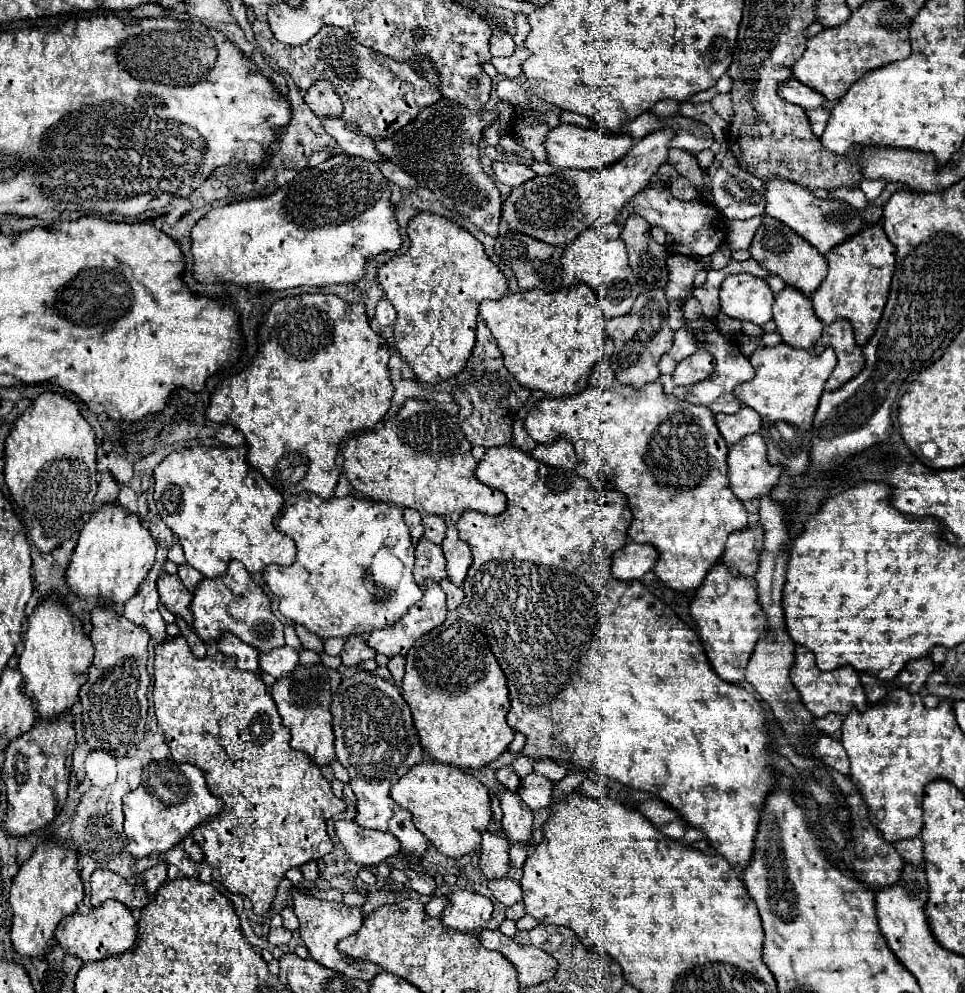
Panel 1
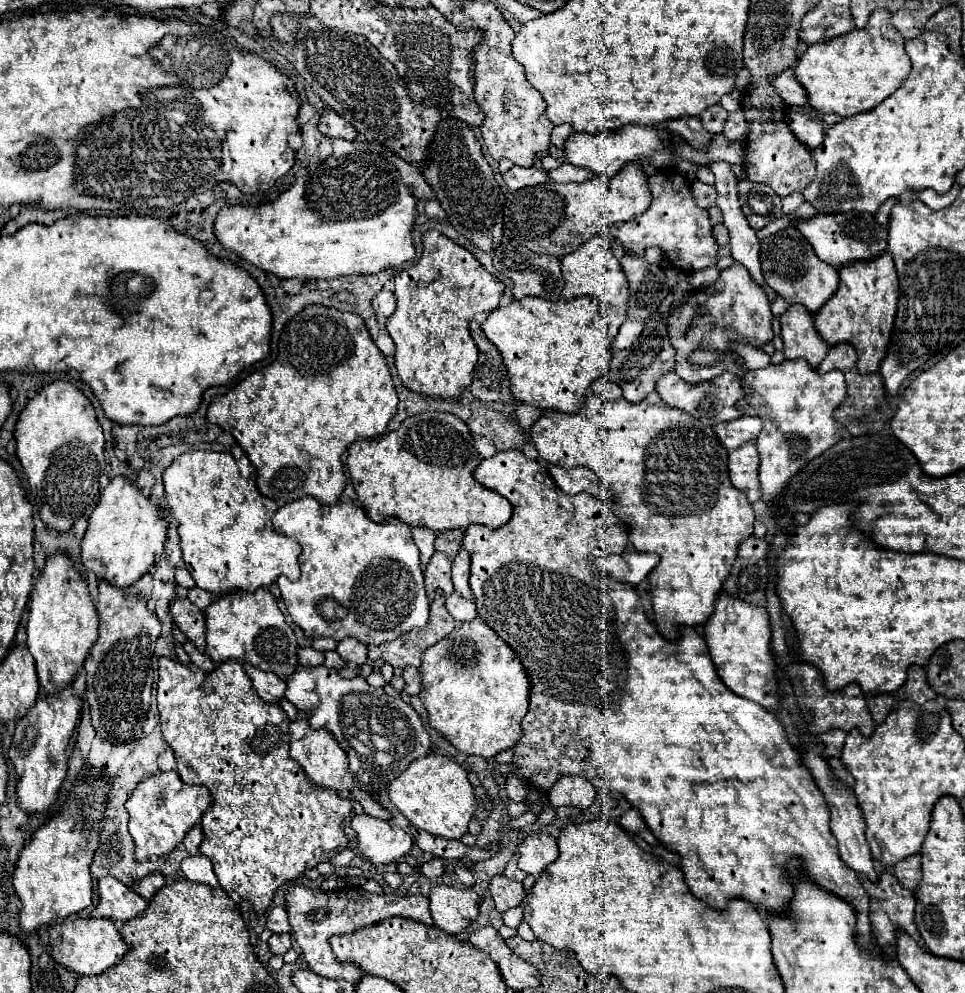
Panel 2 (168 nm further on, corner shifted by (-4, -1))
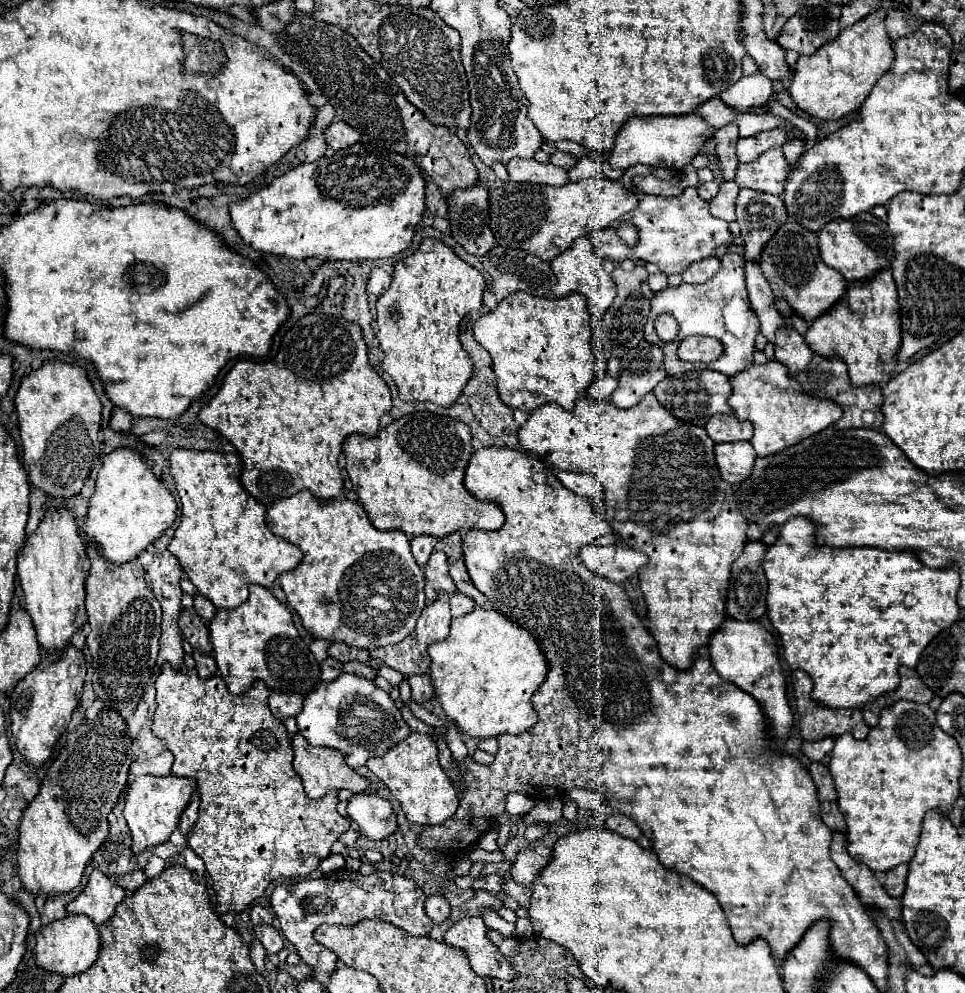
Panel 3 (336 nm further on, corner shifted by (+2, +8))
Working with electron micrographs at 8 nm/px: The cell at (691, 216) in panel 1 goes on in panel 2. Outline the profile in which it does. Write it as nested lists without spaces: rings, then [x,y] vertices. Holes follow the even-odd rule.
[[[666,168],[650,176],[648,182],[652,190],[650,208],[628,222],[610,226],[606,230],[606,236],[618,238],[624,250],[630,248],[638,256],[648,246],[660,246],[670,262],[682,270],[704,270],[712,266],[718,260],[718,244],[712,236],[712,224],[708,220],[708,212],[692,202],[692,192],[690,186],[684,182],[684,174],[676,172],[674,168]]]

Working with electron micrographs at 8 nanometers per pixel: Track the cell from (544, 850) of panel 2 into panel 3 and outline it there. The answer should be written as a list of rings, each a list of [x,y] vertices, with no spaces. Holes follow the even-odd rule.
[[[528,847],[518,853],[516,863],[510,869],[512,879],[522,887],[532,887],[532,883],[538,879],[540,871],[550,863],[552,851],[546,847]]]

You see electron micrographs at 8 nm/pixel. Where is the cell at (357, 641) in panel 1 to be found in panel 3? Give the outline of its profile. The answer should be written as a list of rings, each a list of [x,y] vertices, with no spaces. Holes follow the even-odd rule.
[[[332,643],[328,655],[334,657],[336,661],[340,661],[340,663],[346,663],[346,661],[368,663],[370,661],[370,653],[366,649],[354,649],[354,647],[346,645],[346,643]]]

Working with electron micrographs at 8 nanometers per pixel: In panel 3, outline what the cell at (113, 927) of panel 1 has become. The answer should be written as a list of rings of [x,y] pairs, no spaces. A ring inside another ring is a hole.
[[[66,915],[64,919],[58,919],[36,933],[36,947],[34,947],[36,965],[62,977],[84,973],[98,959],[98,953],[100,953],[98,927],[86,915]]]

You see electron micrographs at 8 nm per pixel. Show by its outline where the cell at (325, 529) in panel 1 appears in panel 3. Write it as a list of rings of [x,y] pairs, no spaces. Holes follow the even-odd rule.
[[[300,491],[288,499],[280,499],[278,503],[274,503],[268,513],[266,513],[266,525],[268,529],[294,543],[302,553],[304,553],[304,559],[300,563],[298,569],[292,569],[288,573],[282,573],[280,575],[280,585],[286,593],[286,599],[290,603],[290,607],[300,615],[302,619],[302,625],[304,629],[314,637],[314,639],[326,639],[326,641],[342,641],[350,647],[356,647],[356,649],[374,649],[374,647],[386,647],[386,645],[396,645],[398,641],[402,641],[404,637],[410,635],[410,631],[414,631],[414,625],[420,617],[420,611],[426,607],[426,597],[424,597],[424,571],[416,565],[412,553],[410,553],[410,541],[408,537],[404,537],[402,531],[378,531],[370,525],[364,509],[360,503],[352,503],[348,499],[330,499],[330,501],[324,501],[324,499],[316,499],[314,495],[310,495],[308,491]]]

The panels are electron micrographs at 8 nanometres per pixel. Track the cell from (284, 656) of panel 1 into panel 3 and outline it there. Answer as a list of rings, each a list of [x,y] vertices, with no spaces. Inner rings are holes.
[[[342,673],[332,683],[320,683],[306,697],[304,709],[296,721],[300,733],[314,747],[330,747],[340,751],[352,769],[364,767],[370,757],[384,755],[410,733],[410,727],[404,723],[402,713],[390,695],[376,687],[372,681],[352,673]]]

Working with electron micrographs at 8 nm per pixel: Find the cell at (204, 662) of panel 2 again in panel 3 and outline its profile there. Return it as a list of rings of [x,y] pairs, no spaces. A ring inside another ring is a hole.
[[[194,651],[194,661],[196,661],[196,671],[198,671],[198,677],[212,677],[218,673],[216,665],[214,665],[214,657],[212,655],[204,655],[200,651]]]

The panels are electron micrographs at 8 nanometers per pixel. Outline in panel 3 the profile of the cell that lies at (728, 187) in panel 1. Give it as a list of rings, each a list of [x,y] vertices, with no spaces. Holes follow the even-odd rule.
[[[740,189],[736,199],[736,221],[744,239],[744,257],[750,257],[750,261],[758,263],[766,241],[788,221],[788,215],[780,197]]]

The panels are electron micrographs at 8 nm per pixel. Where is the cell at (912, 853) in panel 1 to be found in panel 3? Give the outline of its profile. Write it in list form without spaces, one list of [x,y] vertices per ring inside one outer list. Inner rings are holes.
[[[898,865],[886,873],[884,887],[890,893],[890,897],[902,897],[906,887],[906,873],[908,873],[908,865]]]

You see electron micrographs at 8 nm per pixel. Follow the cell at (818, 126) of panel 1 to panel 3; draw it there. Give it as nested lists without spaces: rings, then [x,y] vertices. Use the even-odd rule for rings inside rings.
[[[792,139],[782,147],[782,153],[784,153],[788,165],[794,165],[800,159],[800,155],[804,153],[804,145],[802,145],[800,139]]]

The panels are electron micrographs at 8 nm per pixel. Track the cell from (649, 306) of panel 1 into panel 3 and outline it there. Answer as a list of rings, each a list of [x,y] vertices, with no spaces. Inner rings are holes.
[[[642,341],[636,349],[632,349],[620,361],[622,375],[618,379],[618,389],[612,393],[610,401],[614,401],[614,405],[620,409],[634,407],[666,377],[662,359],[662,349],[658,345],[650,345],[648,341]]]

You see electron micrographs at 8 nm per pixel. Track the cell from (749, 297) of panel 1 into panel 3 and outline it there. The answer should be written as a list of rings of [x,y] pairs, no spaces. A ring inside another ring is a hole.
[[[726,253],[720,259],[718,273],[702,285],[682,283],[680,287],[666,287],[666,289],[654,293],[652,299],[650,299],[650,317],[648,317],[648,323],[646,323],[646,337],[644,337],[644,339],[648,339],[648,343],[658,341],[658,337],[654,333],[654,319],[662,313],[670,313],[680,325],[678,341],[670,343],[670,345],[664,343],[664,369],[668,375],[691,371],[690,363],[678,361],[678,355],[676,355],[678,343],[684,341],[690,335],[716,337],[724,345],[722,355],[716,361],[706,365],[712,371],[720,371],[728,377],[734,377],[736,373],[740,373],[742,369],[746,369],[754,363],[752,355],[754,355],[754,339],[758,335],[758,317],[756,317],[756,313],[754,313],[754,309],[750,307],[750,301],[748,301],[740,255]],[[720,319],[724,319],[724,321],[720,321]]]

